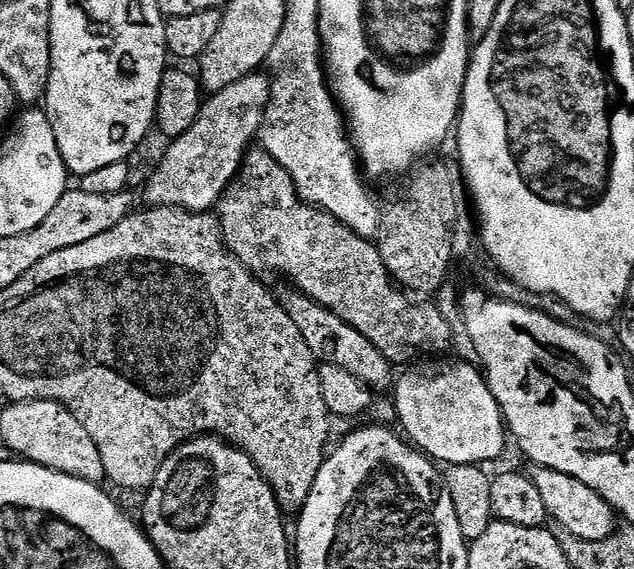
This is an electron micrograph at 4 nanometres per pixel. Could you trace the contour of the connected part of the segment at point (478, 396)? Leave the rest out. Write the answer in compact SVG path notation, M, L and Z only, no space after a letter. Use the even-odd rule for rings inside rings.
M431 357L426 361L416 362L408 366L403 376L393 383L395 391L395 411L399 414L402 434L424 455L436 464L450 465L488 465L503 451L509 435L505 430L503 410L497 405L493 393L489 389L486 378L474 363L456 361L448 357Z

